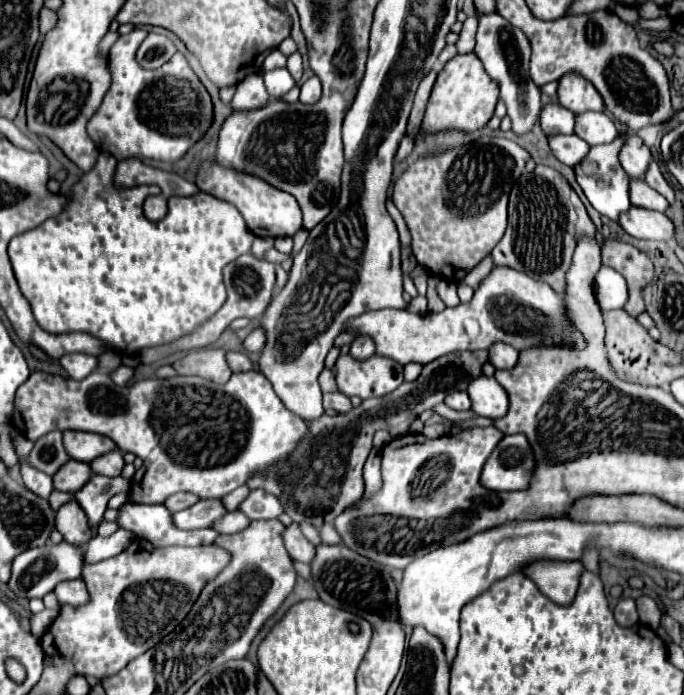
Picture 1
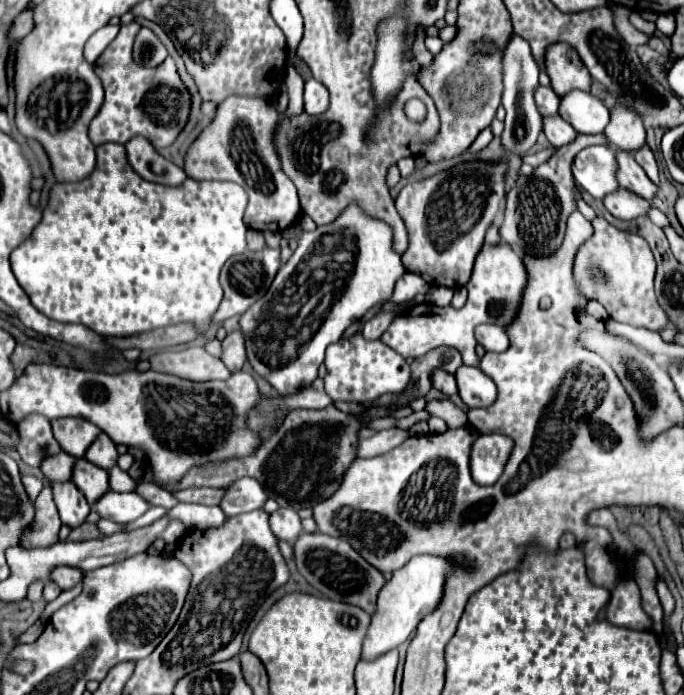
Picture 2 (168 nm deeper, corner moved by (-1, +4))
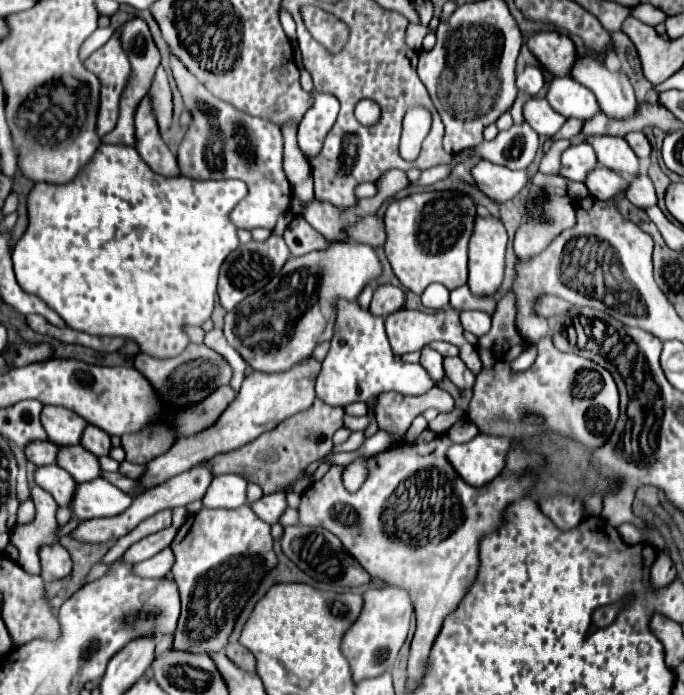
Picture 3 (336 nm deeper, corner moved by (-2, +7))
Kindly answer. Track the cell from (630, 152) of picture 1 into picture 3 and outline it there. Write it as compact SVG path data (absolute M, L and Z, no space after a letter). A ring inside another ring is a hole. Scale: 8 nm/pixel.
M577 58L571 76L597 96L605 116L613 120L625 120L637 112L639 104L635 100L629 78L619 72L609 72L599 60Z

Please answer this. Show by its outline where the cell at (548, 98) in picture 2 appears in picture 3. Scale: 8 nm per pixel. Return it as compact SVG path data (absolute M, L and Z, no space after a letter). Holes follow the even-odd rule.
M525 66L523 72L517 74L517 86L519 90L531 94L531 96L539 96L543 94L543 86L545 86L545 80L543 80L543 72L539 66Z

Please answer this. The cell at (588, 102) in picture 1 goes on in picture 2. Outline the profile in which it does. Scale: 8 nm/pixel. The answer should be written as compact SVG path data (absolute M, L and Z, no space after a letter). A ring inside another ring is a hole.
M554 43L544 55L546 73L552 81L552 89L562 97L572 89L590 91L590 73L580 61L576 49L568 43Z

